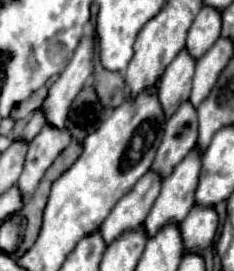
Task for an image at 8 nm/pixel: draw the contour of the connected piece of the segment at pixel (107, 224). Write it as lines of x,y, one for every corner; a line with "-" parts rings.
147,170
139,182
113,206
107,220
101,224
101,232
107,244
119,238
125,230
133,230
145,222
153,202
161,190
161,174
155,170

